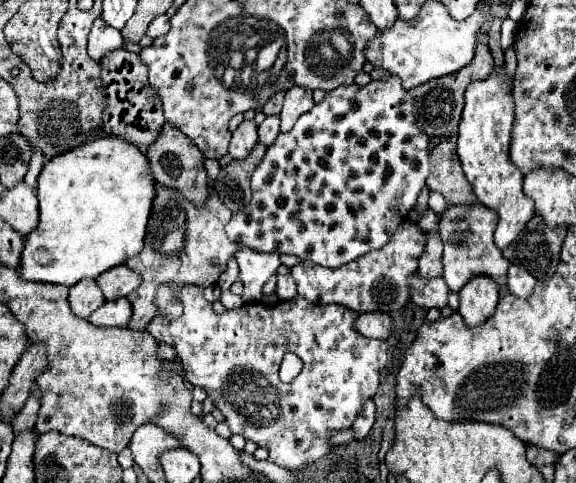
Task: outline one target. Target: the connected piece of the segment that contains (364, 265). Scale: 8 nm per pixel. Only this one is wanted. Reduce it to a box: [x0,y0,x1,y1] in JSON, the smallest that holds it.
[291,221,425,313]

